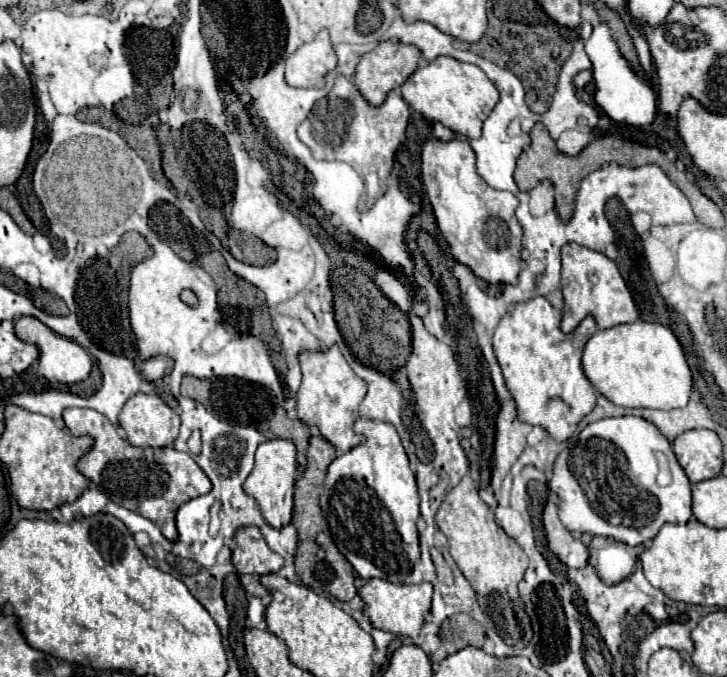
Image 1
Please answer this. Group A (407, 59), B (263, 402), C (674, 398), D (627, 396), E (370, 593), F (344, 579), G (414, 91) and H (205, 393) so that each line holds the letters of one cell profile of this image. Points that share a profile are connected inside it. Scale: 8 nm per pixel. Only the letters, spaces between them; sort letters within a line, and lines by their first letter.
A
B H
C D
E
F
G

